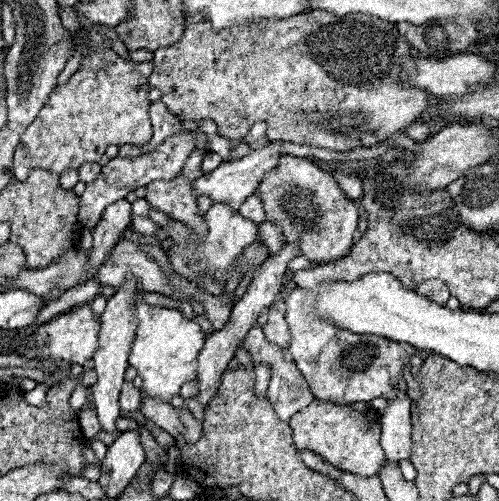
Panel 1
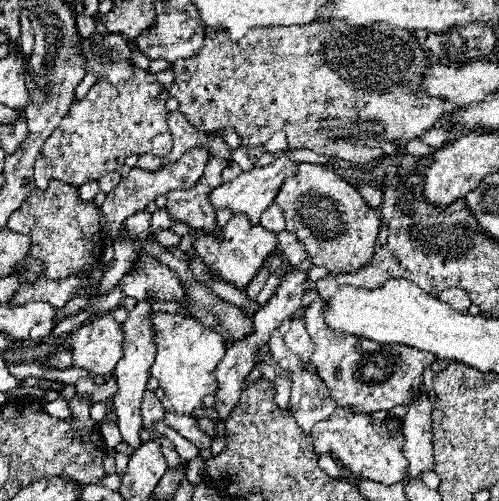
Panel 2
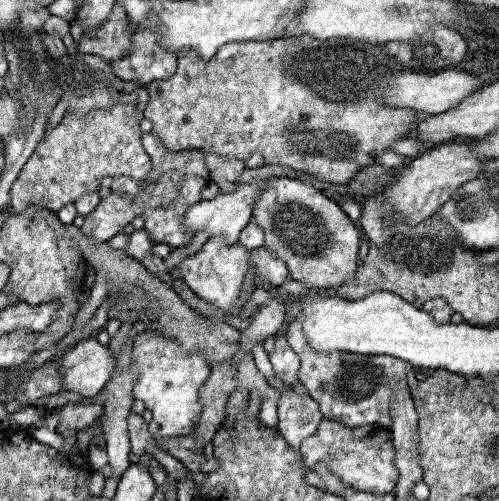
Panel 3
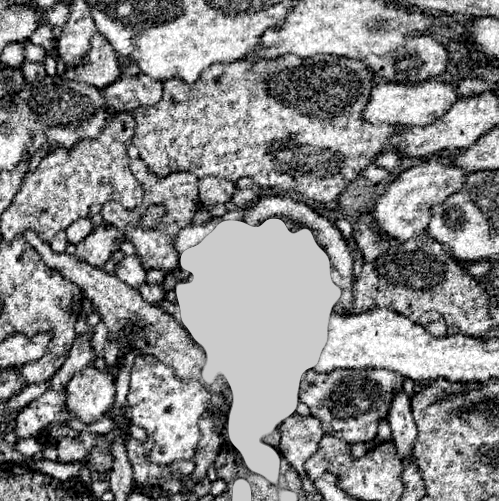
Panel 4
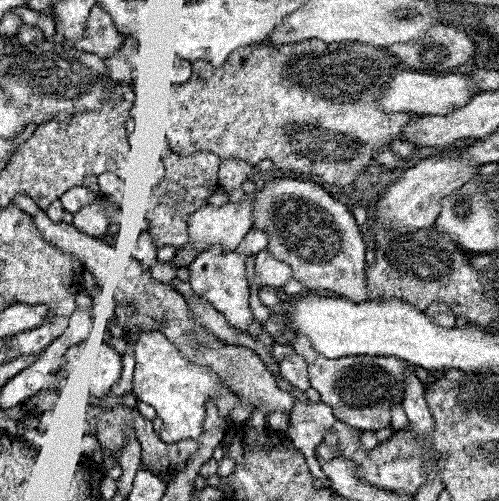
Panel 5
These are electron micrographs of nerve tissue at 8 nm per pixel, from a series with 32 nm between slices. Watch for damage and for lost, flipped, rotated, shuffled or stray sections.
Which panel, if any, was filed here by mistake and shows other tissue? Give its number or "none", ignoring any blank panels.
none

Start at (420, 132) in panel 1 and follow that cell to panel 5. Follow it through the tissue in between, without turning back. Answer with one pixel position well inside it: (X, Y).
(404, 150)

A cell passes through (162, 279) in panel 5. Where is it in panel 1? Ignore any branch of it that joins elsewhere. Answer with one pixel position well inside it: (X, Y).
(143, 226)

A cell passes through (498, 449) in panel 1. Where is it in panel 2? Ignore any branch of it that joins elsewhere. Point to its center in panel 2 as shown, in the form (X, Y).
(487, 428)

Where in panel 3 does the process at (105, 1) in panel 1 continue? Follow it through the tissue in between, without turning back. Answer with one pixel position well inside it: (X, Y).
(111, 45)

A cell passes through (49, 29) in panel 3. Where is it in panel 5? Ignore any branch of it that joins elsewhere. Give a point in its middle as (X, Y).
(23, 13)

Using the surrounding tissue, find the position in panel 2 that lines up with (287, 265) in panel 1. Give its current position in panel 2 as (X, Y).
(308, 274)

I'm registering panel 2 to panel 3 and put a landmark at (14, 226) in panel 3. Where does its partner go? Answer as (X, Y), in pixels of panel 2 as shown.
(35, 200)

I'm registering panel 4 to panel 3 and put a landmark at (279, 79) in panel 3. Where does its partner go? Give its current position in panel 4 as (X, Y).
(265, 98)

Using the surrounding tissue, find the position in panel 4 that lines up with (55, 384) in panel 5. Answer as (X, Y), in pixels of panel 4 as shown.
(65, 415)

